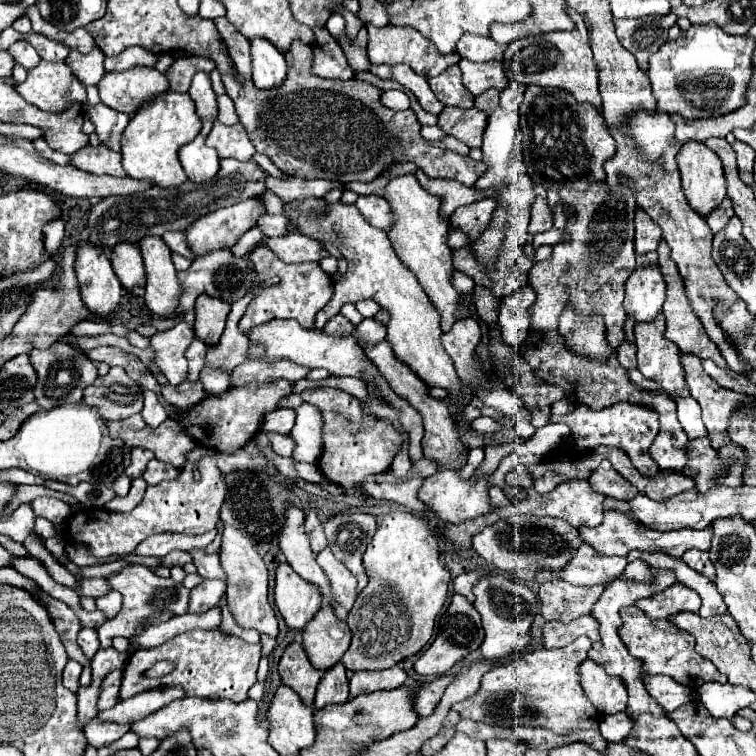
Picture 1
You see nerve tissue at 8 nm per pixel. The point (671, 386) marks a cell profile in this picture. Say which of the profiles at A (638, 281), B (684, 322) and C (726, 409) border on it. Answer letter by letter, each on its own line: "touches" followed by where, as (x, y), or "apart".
A: touches (647, 322)
B: touches (667, 338)
C: touches (683, 374)

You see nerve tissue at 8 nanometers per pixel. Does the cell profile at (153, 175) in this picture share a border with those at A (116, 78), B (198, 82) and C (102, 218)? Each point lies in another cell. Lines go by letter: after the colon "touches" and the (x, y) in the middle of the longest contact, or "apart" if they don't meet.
A: touches (150, 100)
B: touches (196, 111)
C: touches (171, 186)

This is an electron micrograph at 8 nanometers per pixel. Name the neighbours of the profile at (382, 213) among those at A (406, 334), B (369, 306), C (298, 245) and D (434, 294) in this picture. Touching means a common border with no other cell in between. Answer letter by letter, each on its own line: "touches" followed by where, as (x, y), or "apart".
A: touches (367, 220)
B: apart
C: apart
D: touches (389, 211)

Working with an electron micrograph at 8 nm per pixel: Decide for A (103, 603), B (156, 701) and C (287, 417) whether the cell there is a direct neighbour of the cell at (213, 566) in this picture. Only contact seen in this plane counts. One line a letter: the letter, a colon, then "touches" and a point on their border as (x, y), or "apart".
A: apart
B: apart
C: apart

